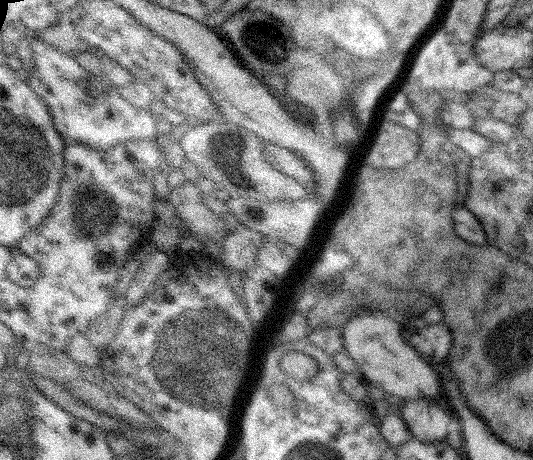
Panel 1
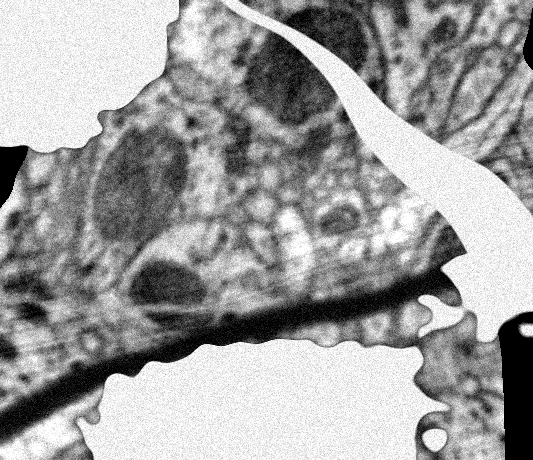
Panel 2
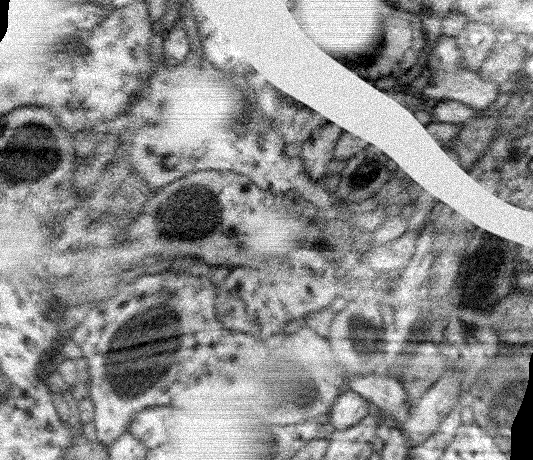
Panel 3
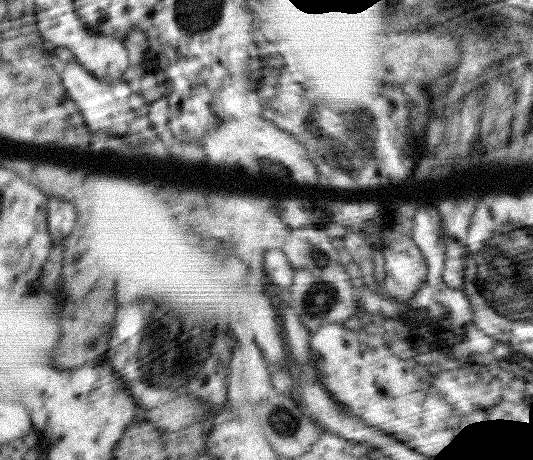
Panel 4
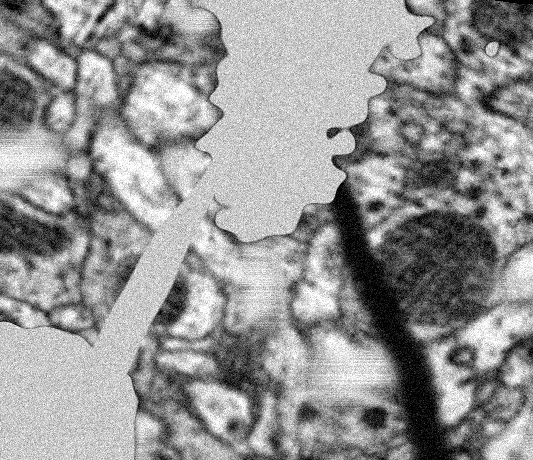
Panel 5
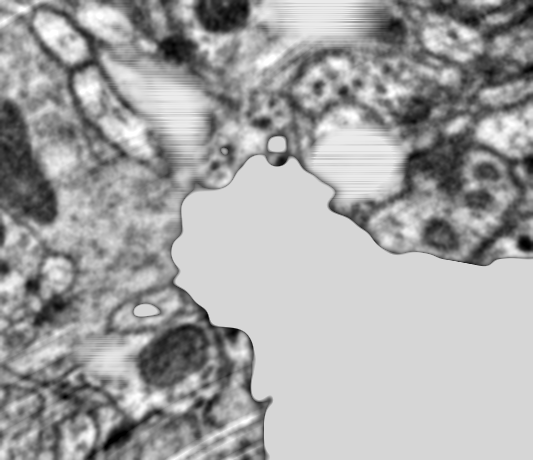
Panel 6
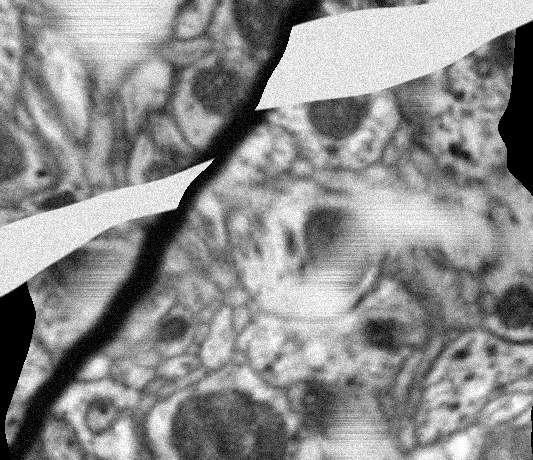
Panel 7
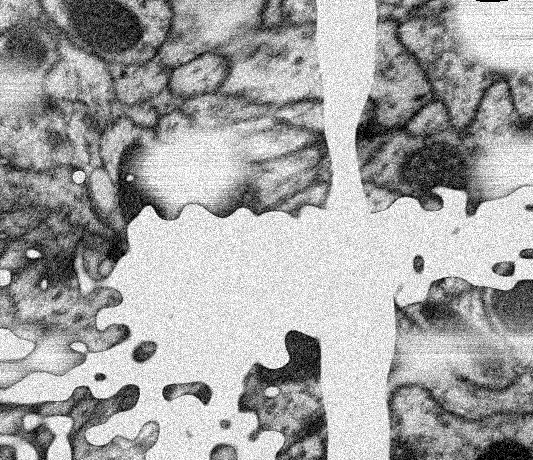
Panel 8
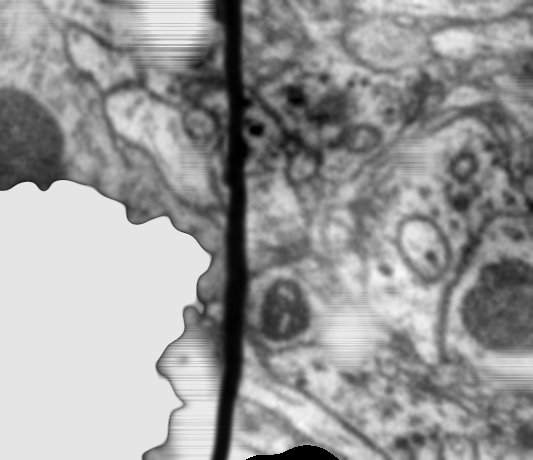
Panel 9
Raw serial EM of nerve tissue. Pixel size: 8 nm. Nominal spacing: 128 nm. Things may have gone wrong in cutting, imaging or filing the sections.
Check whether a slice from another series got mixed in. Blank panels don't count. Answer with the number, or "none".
8

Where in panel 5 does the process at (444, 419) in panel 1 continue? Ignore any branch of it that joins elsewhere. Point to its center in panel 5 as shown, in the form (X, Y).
(97, 90)

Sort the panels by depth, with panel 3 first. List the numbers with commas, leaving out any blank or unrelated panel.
3, 7, 5, 2, 1, 4, 9, 6

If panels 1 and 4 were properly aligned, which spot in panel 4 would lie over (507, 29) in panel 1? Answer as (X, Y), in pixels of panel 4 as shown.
(16, 444)

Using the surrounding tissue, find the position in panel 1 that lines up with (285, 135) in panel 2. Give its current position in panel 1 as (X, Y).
(141, 208)

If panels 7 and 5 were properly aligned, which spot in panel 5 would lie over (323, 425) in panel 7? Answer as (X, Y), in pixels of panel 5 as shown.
(441, 183)

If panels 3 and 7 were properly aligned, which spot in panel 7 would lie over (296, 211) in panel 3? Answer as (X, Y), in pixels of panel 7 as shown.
(236, 301)

